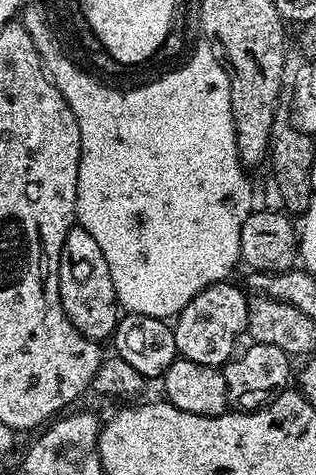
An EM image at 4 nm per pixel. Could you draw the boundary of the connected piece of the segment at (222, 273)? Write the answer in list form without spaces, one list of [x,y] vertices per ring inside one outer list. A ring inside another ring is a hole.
[[[44,20],[29,24],[28,30],[50,78],[68,101],[80,125],[82,156],[76,223],[92,233],[96,245],[100,245],[100,253],[104,253],[104,261],[108,261],[108,273],[112,273],[119,308],[131,315],[157,319],[177,316],[196,293],[231,278],[242,253],[242,222],[255,206],[247,168],[238,156],[230,82],[221,59],[215,57],[209,43],[202,41],[183,67],[143,87],[117,91],[81,71],[54,44]]]

